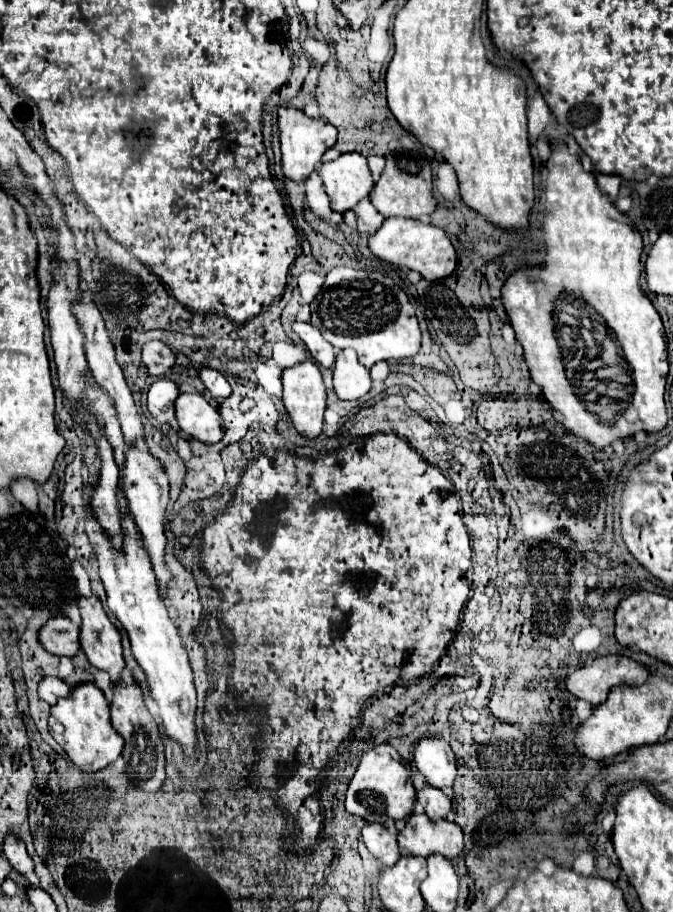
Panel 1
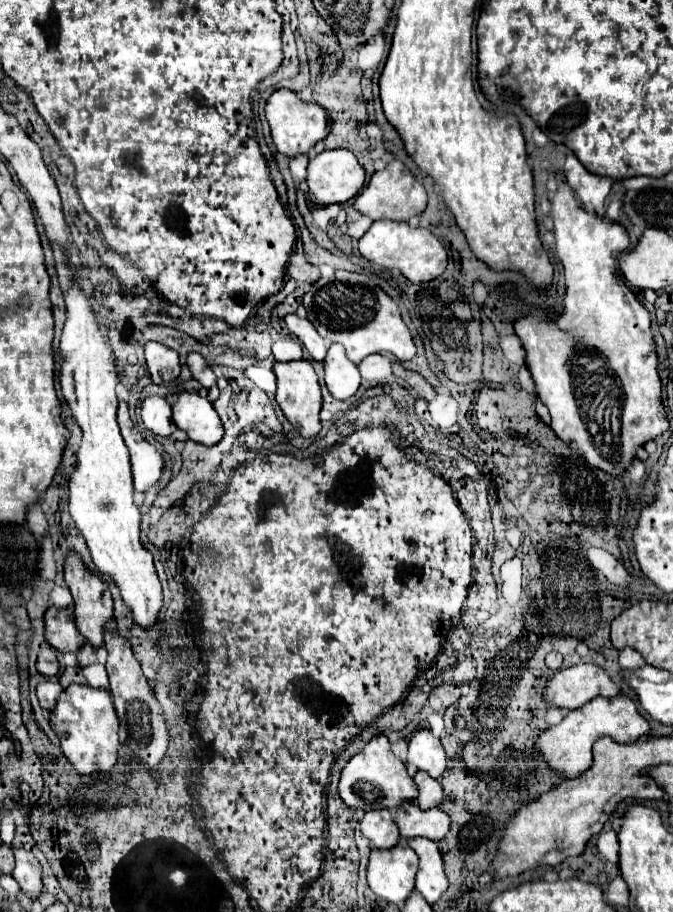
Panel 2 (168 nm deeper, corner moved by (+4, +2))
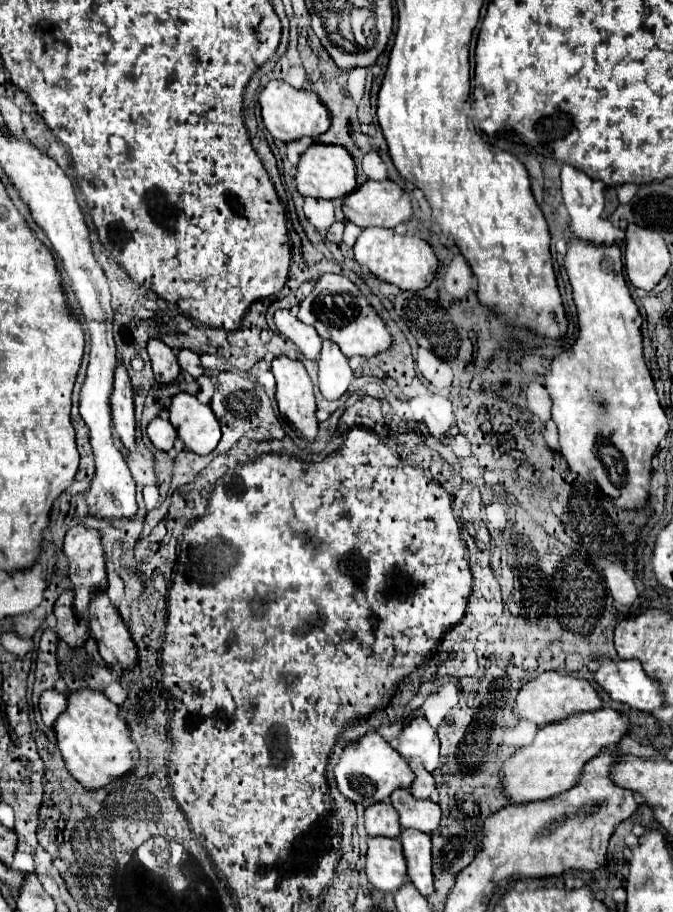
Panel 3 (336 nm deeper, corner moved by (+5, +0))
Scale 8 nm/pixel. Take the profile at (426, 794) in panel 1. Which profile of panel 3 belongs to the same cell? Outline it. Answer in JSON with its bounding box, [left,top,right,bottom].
[408,758,436,800]

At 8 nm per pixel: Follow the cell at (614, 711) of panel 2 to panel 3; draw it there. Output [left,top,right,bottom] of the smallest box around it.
[502,708,630,802]

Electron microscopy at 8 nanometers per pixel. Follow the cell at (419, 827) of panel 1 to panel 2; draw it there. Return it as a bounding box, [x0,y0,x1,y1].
[395,800,449,842]

